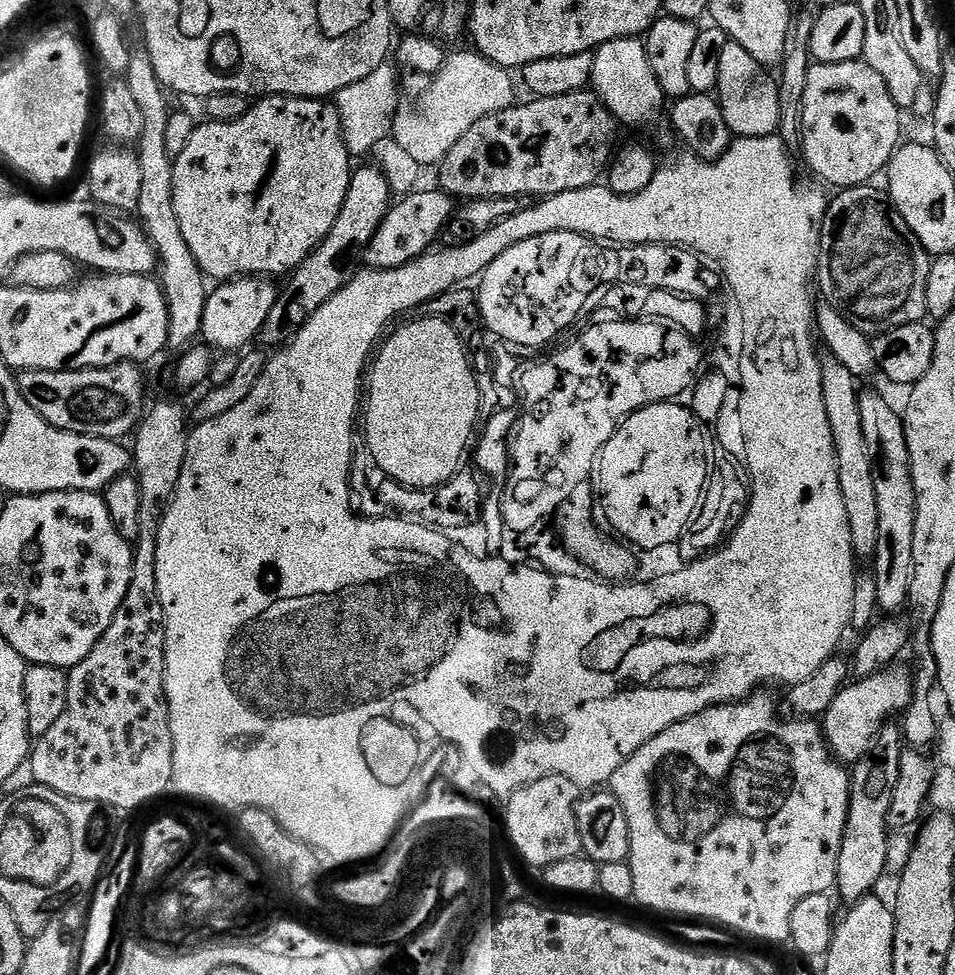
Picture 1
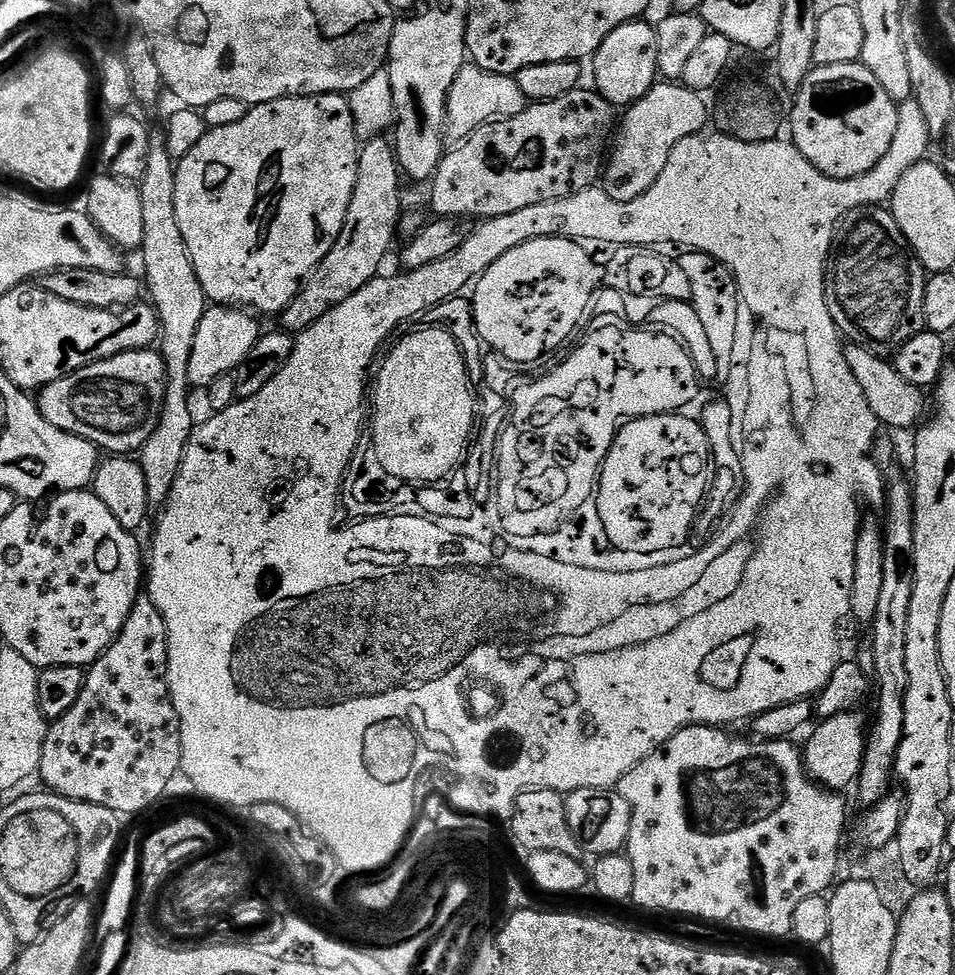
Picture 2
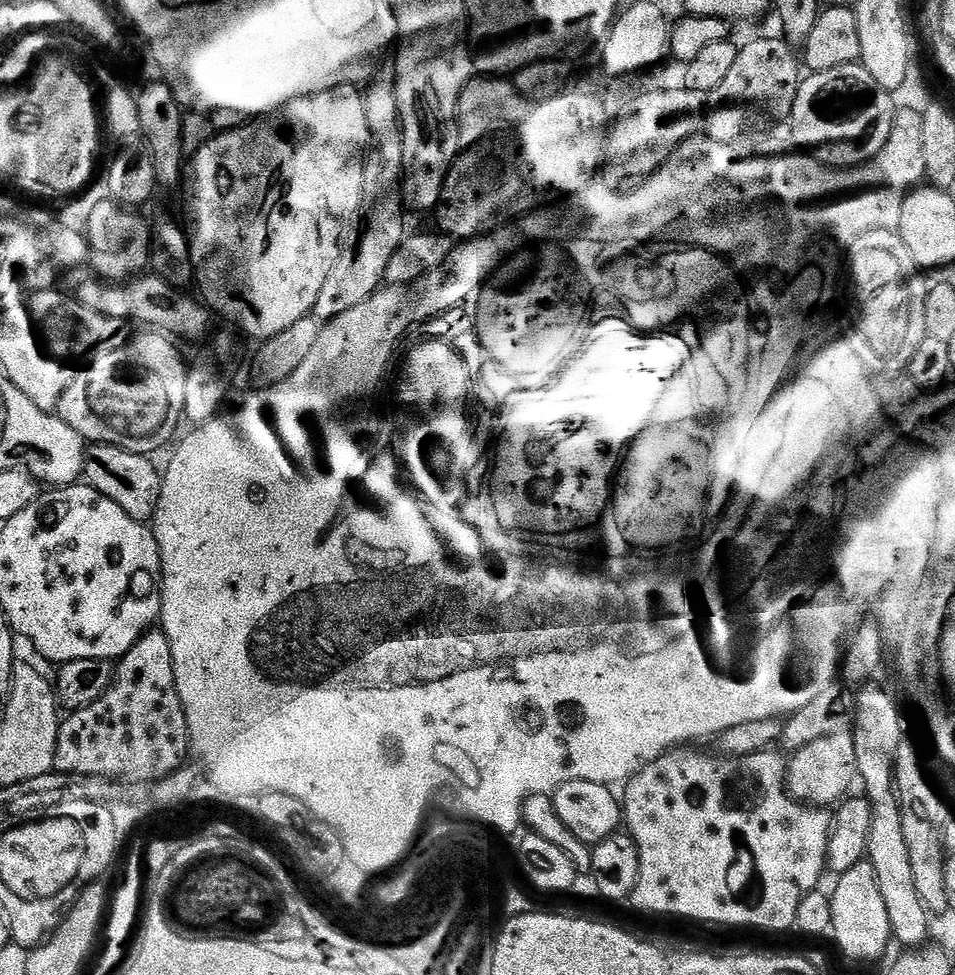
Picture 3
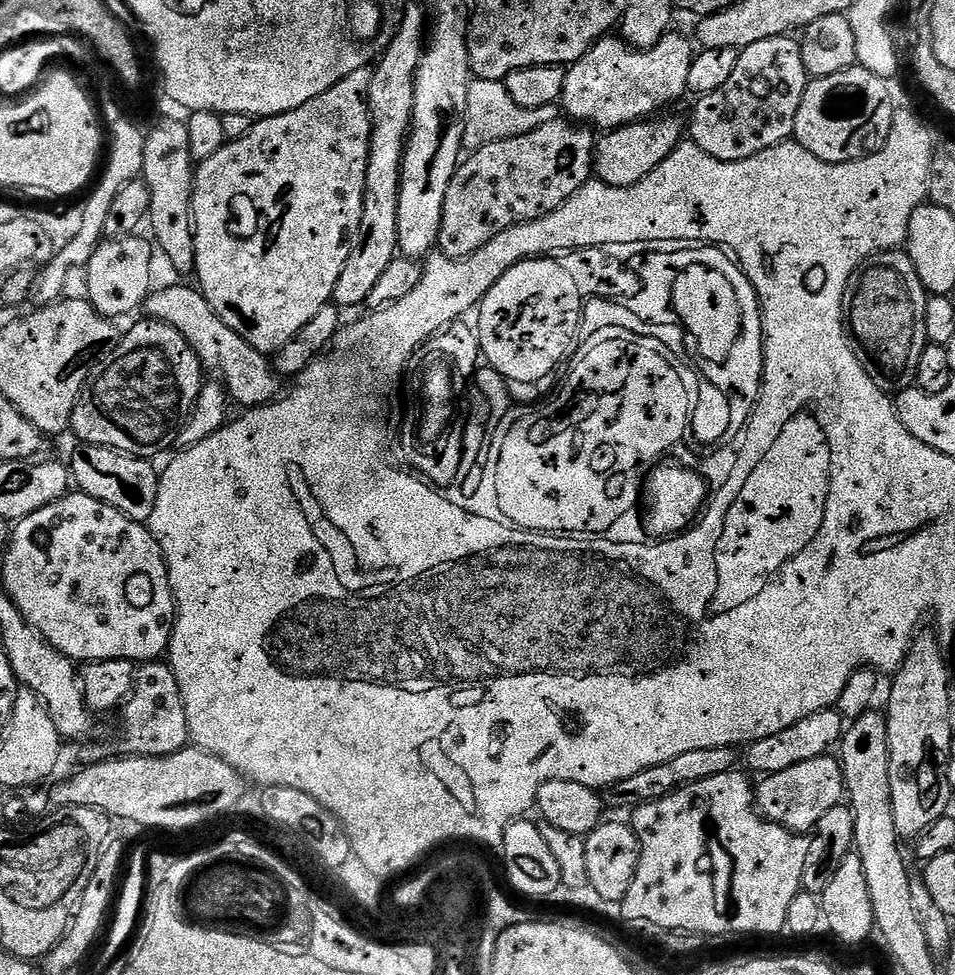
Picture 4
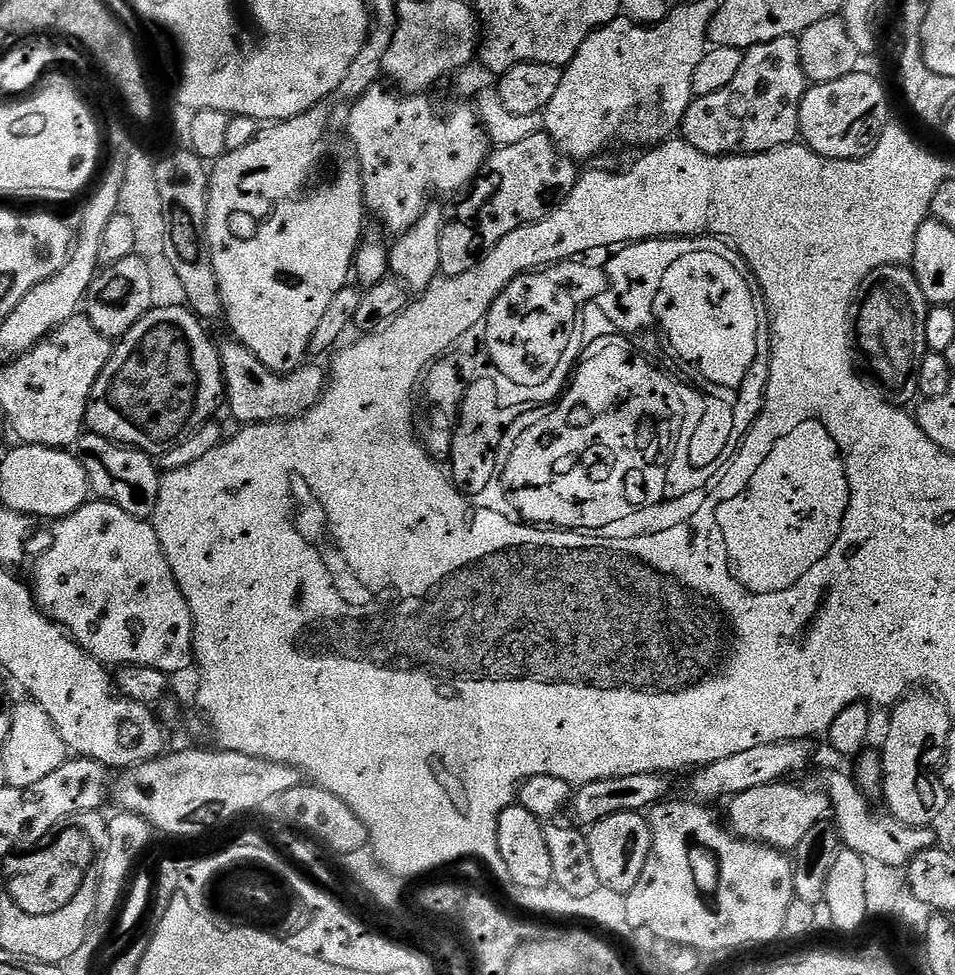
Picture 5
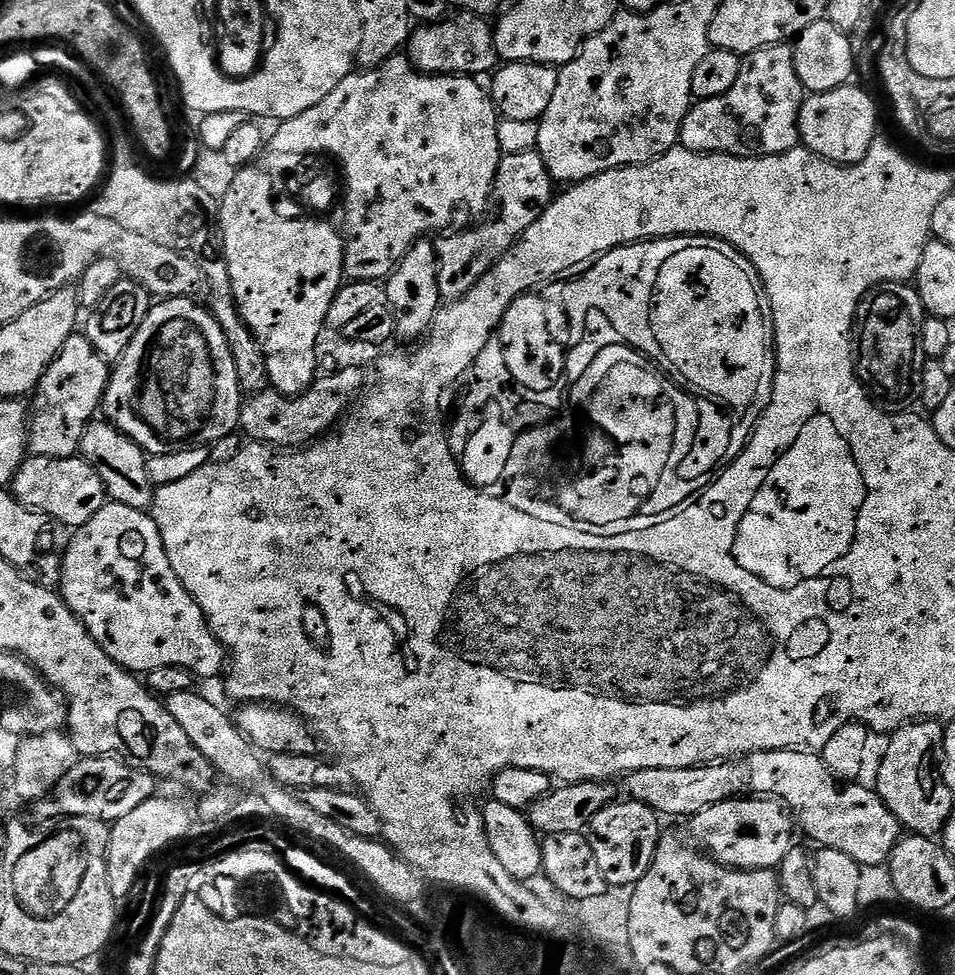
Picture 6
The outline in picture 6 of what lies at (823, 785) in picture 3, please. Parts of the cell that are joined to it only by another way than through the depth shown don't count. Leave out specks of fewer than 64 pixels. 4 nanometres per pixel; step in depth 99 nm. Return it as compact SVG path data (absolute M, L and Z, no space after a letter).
M737 798L718 802L691 817L692 836L697 845L725 868L779 869L782 858L794 847L794 821L779 800Z

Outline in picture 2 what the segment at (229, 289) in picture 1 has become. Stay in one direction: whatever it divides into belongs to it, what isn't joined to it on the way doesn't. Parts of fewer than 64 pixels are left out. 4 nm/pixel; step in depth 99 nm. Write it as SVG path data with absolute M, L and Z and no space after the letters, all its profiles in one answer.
M209 306L204 311L202 322L198 322L198 334L194 338L194 351L190 353L188 367L193 389L207 389L216 378L239 369L246 354L254 350L262 335L262 327L255 318L251 311L240 306Z

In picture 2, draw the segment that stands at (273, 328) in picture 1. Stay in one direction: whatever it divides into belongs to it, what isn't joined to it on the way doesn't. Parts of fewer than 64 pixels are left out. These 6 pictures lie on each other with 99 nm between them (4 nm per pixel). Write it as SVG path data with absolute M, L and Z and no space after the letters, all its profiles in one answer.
M383 135L363 141L358 162L358 182L354 186L354 194L350 202L350 210L346 214L346 222L338 242L322 258L322 262L308 275L300 293L279 313L283 331L299 334L307 330L311 324L318 322L334 306L346 302L362 286L381 275L384 259L392 248L392 239L398 236L402 209L400 196L402 193L402 173L400 161L396 159L396 150L391 139Z

